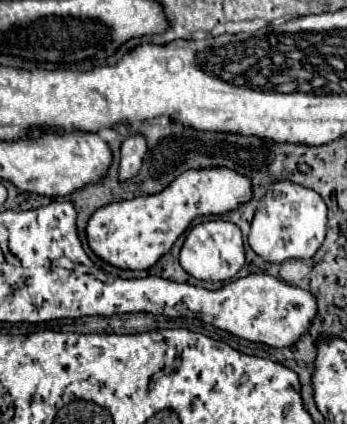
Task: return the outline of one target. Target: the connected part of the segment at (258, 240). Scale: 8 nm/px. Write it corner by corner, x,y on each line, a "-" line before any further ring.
279,182
275,184
267,196
265,196
265,210
257,210
251,232
249,232
249,246
259,254
263,260
281,264
285,260
295,258
313,258
319,246
325,240
325,228
327,228
327,206
323,198
303,186
291,184
291,182

